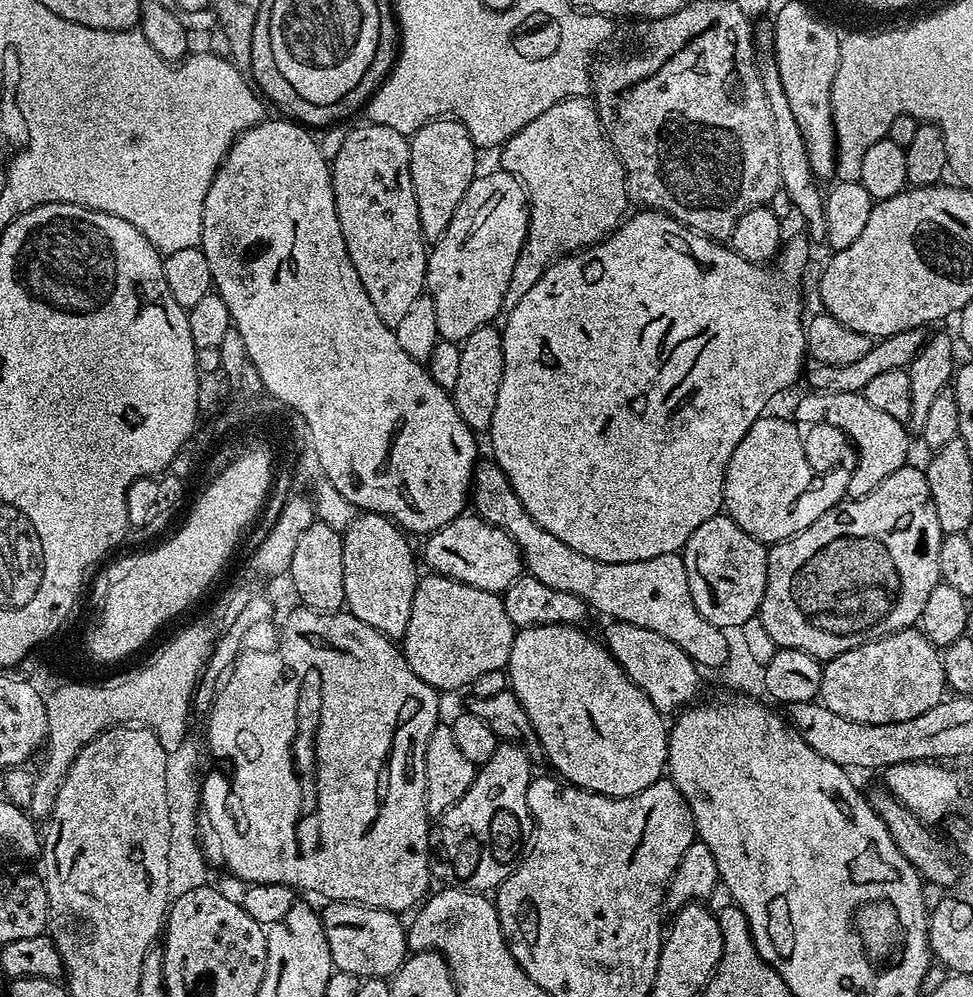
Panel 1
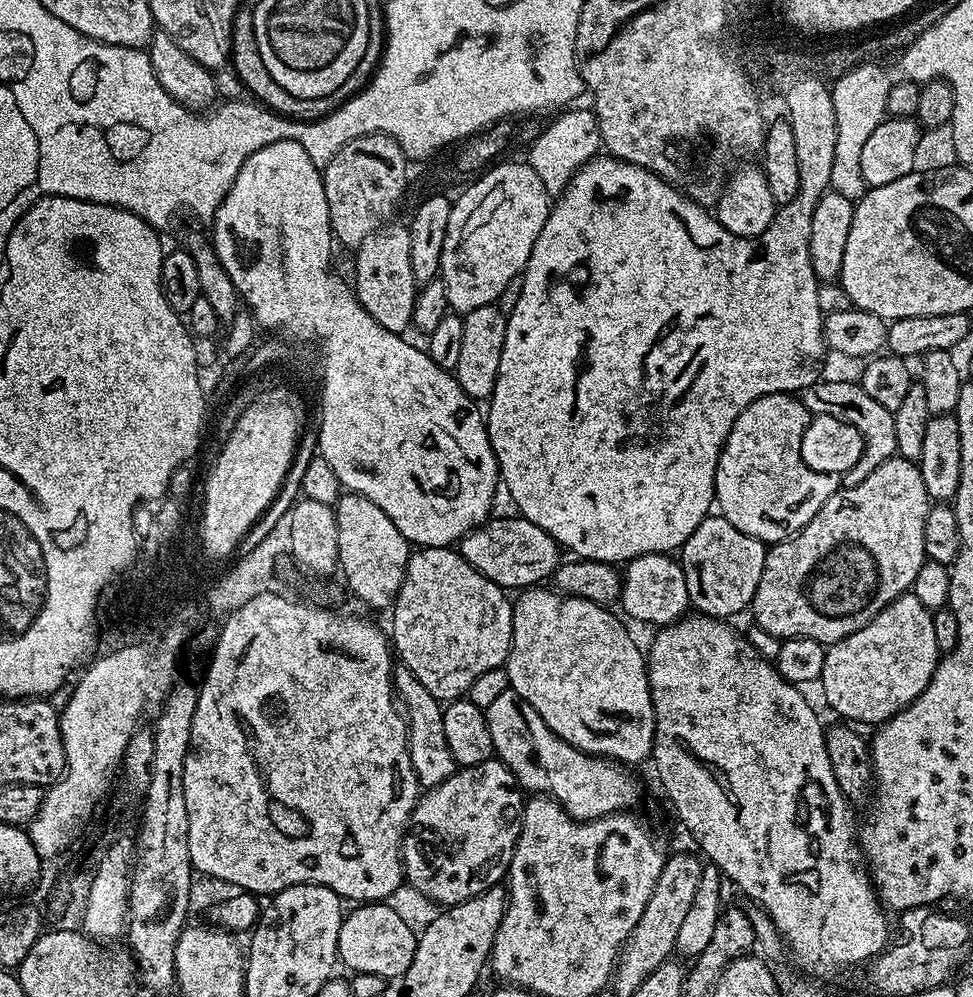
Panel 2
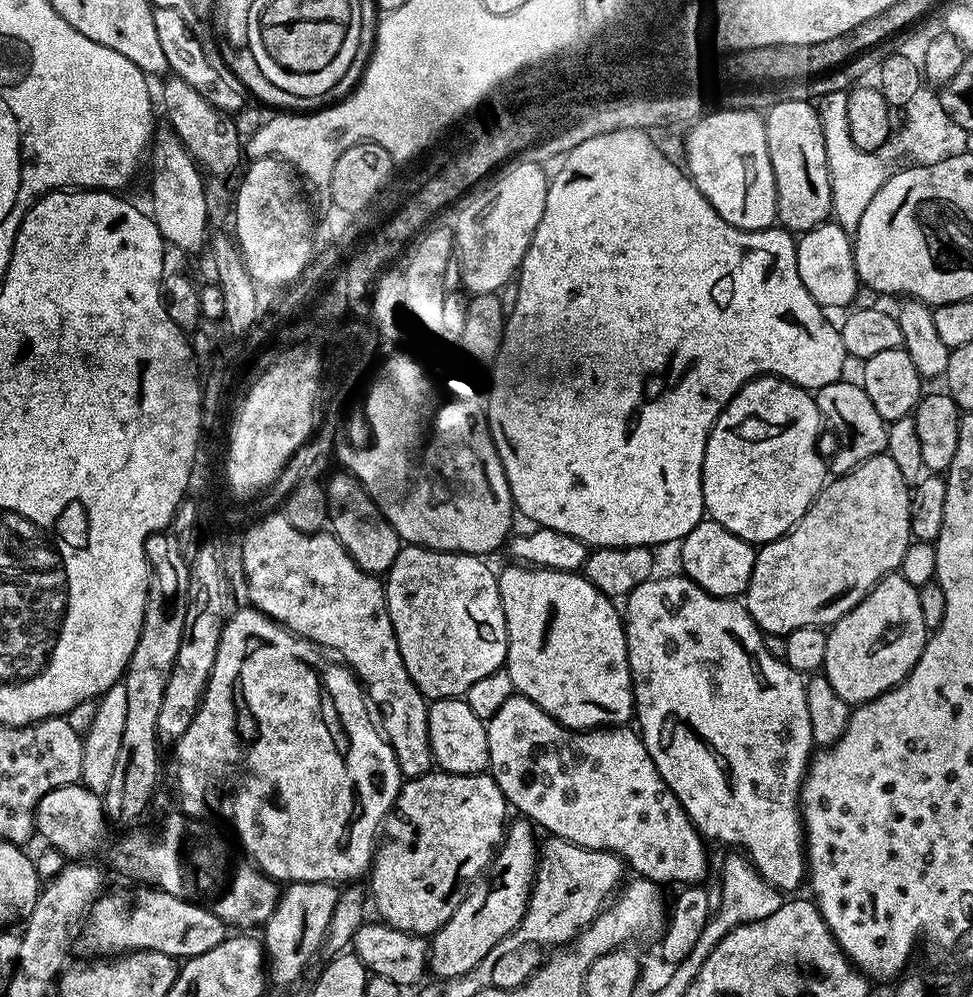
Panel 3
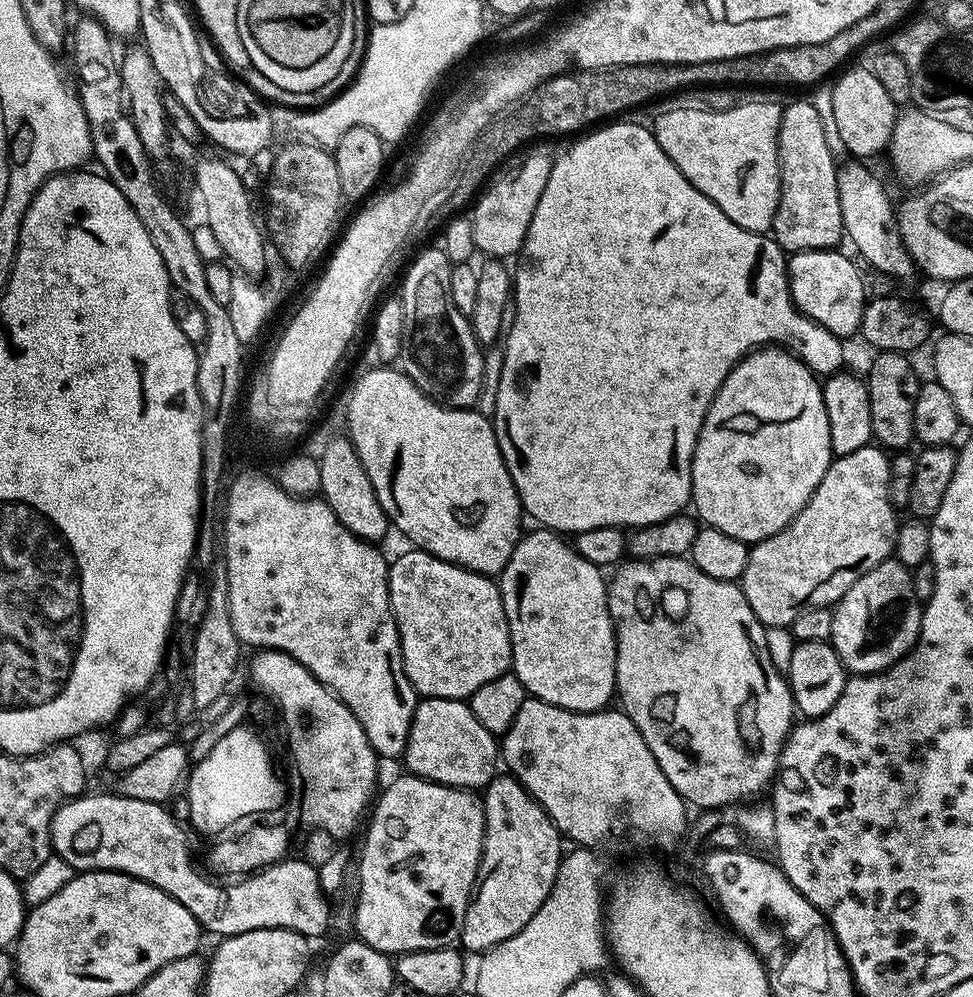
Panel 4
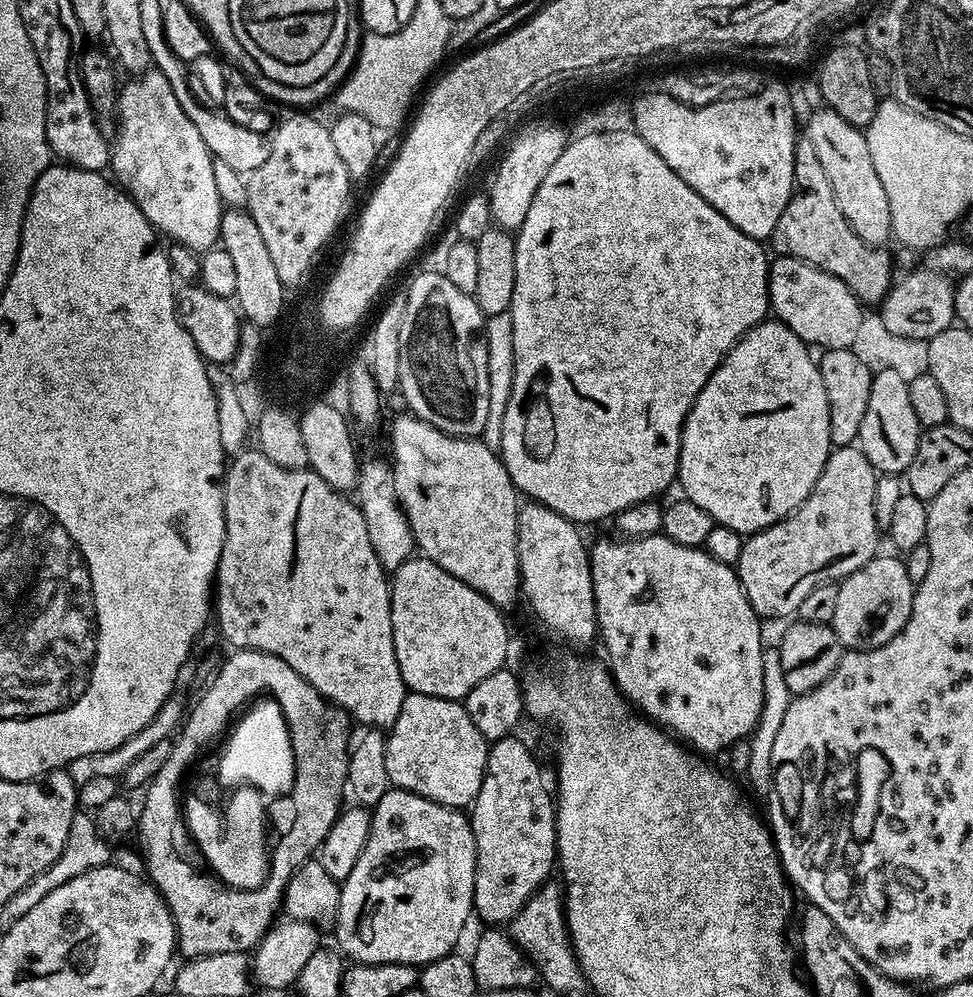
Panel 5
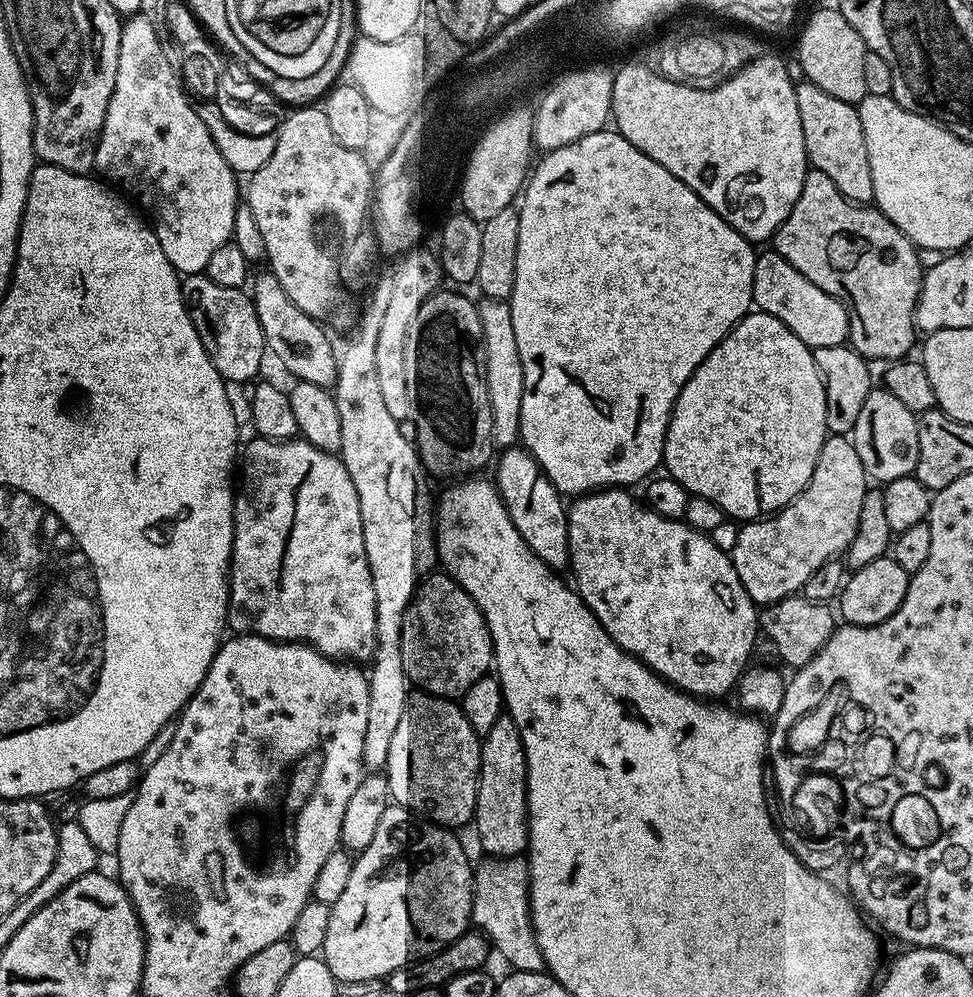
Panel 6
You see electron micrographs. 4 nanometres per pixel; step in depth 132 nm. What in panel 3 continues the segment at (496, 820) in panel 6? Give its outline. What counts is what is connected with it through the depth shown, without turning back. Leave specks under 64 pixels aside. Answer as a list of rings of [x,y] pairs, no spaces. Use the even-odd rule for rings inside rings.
[[[516,818],[507,825],[504,840],[486,869],[486,879],[469,888],[468,897],[458,910],[454,910],[450,922],[443,924],[431,937],[430,972],[433,977],[449,980],[474,970],[474,966],[478,966],[478,962],[522,922],[532,894],[532,883],[536,881],[536,835],[537,829],[527,819]]]

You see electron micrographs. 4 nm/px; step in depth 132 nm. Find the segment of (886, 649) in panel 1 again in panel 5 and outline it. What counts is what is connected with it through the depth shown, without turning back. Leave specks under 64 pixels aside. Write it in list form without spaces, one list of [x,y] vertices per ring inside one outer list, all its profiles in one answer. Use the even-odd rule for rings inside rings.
[[[878,554],[866,562],[866,566],[839,581],[840,610],[834,614],[831,625],[845,649],[861,652],[882,646],[890,642],[910,618],[916,589],[910,574],[906,574],[903,559],[899,555],[891,555]]]

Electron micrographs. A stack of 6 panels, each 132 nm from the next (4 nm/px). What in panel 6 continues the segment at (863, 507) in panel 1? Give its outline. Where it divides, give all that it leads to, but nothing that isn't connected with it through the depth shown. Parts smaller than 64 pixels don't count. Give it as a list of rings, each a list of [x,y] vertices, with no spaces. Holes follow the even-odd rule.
[[[844,434],[829,435],[818,454],[814,474],[810,474],[810,482],[806,482],[801,492],[779,512],[747,521],[740,529],[738,542],[730,555],[734,570],[738,570],[738,578],[746,594],[750,594],[752,603],[767,606],[799,593],[806,578],[810,578],[810,574],[814,574],[822,562],[835,560],[847,553],[850,542],[854,542],[854,534],[858,530],[858,514],[862,514],[862,498],[866,498],[869,487],[870,478],[864,473],[862,458],[858,458],[858,450],[852,445],[851,439]]]

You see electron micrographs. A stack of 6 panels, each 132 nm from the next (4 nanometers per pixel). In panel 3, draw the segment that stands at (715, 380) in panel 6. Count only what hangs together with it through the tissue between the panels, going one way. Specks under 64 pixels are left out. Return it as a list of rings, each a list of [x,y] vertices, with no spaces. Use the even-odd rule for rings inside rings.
[[[760,376],[757,380],[751,380],[746,386],[742,386],[742,390],[738,390],[738,394],[734,394],[732,401],[722,410],[718,422],[712,428],[712,436],[706,442],[706,454],[702,462],[702,498],[707,519],[718,522],[718,526],[726,526],[730,534],[738,534],[738,538],[753,546],[768,544],[771,540],[777,540],[779,536],[785,536],[804,517],[814,498],[824,489],[826,477],[830,472],[825,457],[823,460],[816,449],[816,443],[820,440],[820,424],[822,428],[822,417],[816,405],[816,398],[809,389],[791,384],[789,380],[784,380],[780,376]]]

